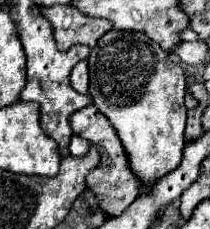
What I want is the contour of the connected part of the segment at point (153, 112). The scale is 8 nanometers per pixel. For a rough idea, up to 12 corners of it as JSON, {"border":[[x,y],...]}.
{"border":[[144,33],[92,47],[92,101],[146,191],[182,159],[184,69]]}

